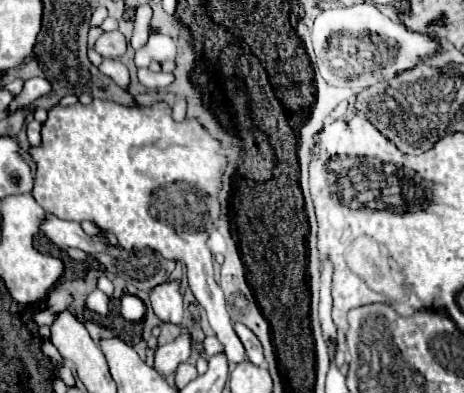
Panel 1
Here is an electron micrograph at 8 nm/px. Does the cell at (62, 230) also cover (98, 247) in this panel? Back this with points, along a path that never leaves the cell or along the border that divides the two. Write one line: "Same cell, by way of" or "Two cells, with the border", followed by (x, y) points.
Same cell, by way of (92, 245)

